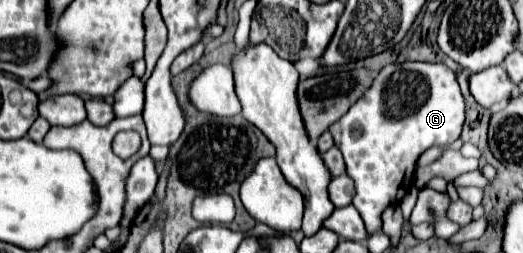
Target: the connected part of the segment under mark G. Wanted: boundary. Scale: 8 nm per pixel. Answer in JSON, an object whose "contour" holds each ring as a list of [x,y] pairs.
{"contour":[[[402,62],[386,64],[366,96],[330,126],[334,146],[342,152],[346,174],[356,184],[352,204],[360,212],[368,236],[382,230],[382,212],[402,200],[412,186],[418,156],[440,144],[460,138],[464,124],[464,98],[456,74],[444,64]]]}

